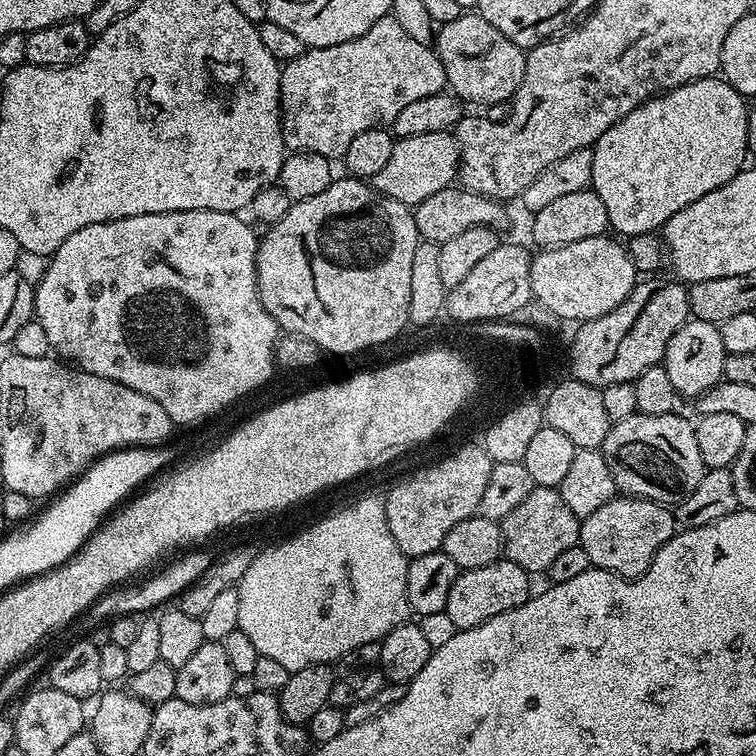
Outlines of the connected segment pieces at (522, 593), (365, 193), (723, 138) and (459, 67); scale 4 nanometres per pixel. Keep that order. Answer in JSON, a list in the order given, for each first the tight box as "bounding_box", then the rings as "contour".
[{"bounding_box":[443,558,533,630],"contour":[[[507,558],[490,562],[490,566],[463,569],[456,577],[443,611],[450,614],[457,630],[484,624],[490,618],[506,614],[506,610],[514,610],[514,606],[526,603],[533,591],[532,584],[528,580],[531,580],[530,573]]]},{"bounding_box":[256,178,421,356],"contour":[[[360,178],[333,179],[322,194],[314,194],[314,198],[295,201],[290,210],[286,210],[286,218],[271,225],[268,232],[259,237],[256,250],[256,289],[260,291],[260,301],[274,318],[277,329],[285,333],[301,336],[316,344],[321,353],[333,352],[336,356],[348,356],[351,352],[360,352],[363,348],[372,348],[375,344],[384,344],[392,340],[408,324],[408,307],[410,306],[410,270],[414,266],[414,246],[419,244],[421,239],[415,226],[413,209],[409,205],[398,202],[389,196],[383,196],[376,191],[371,183]]]},{"bounding_box":[591,78,750,238],"contour":[[[723,78],[695,80],[653,96],[610,126],[592,148],[591,191],[602,198],[611,231],[621,232],[616,234],[624,238],[656,232],[663,229],[674,214],[690,206],[690,202],[698,202],[698,198],[710,194],[710,190],[718,190],[718,186],[733,180],[745,167],[749,155],[746,126],[750,108],[744,104],[747,104],[745,97],[735,92]]]},{"bounding_box":[434,14,526,105],"contour":[[[461,14],[458,18],[454,18],[454,22],[446,22],[439,25],[438,28],[440,33],[436,36],[434,51],[440,57],[444,67],[447,87],[469,105],[507,104],[515,97],[516,91],[520,89],[522,74],[526,70],[525,49],[520,48],[514,42],[510,42],[510,38],[506,38],[506,34],[502,34],[494,26],[490,26],[490,22],[484,15],[468,15],[472,14]]]}]

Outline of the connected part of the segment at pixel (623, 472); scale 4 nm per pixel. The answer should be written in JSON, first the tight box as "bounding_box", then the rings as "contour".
{"bounding_box":[602,412,706,506],"contour":[[[676,412],[637,414],[613,423],[604,439],[602,451],[606,466],[610,466],[610,474],[614,474],[614,482],[621,493],[641,500],[653,500],[665,506],[675,506],[688,497],[694,486],[698,486],[698,482],[702,482],[706,469],[702,462],[702,453],[698,450],[696,425],[691,419],[688,421],[680,415]]]}

